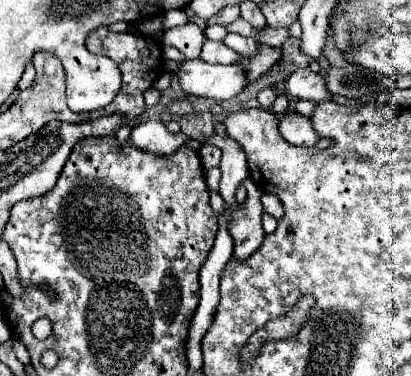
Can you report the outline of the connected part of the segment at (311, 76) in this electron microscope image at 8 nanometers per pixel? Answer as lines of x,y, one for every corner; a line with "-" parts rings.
309,67
297,69
287,79
287,95
291,99
309,99
315,103
331,101
331,93
325,87
325,79
319,73
313,73

